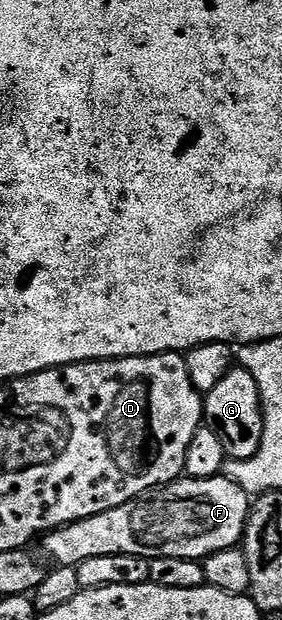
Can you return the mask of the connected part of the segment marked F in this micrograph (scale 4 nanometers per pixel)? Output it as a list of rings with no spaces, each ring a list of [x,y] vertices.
[[[222,476],[213,478],[180,477],[168,486],[148,492],[131,502],[121,504],[109,512],[89,516],[80,522],[53,530],[42,539],[43,550],[52,558],[55,566],[80,566],[93,556],[113,556],[114,554],[132,554],[138,558],[194,558],[202,560],[213,552],[236,549],[242,543],[243,533],[247,527],[247,516],[251,513],[252,499],[233,480]]]

